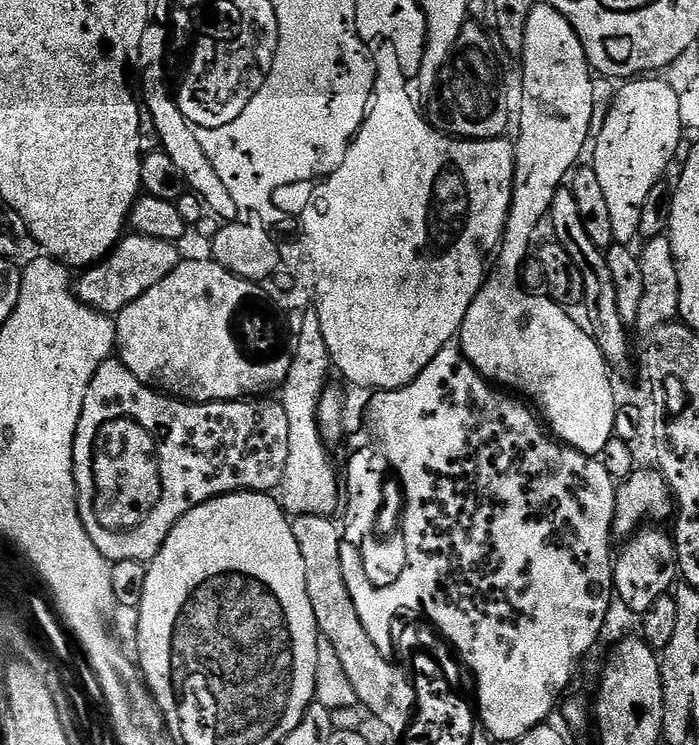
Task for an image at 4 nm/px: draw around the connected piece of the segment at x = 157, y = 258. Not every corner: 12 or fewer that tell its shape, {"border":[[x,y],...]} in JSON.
{"border":[[125,235],[79,276],[77,299],[116,314],[180,261],[171,241]]}

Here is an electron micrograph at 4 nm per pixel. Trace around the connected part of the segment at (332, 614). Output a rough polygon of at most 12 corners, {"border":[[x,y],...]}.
{"border":[[324,515],[292,533],[319,635],[334,646],[356,700],[399,721],[406,697],[362,626],[338,562],[341,533]]}

